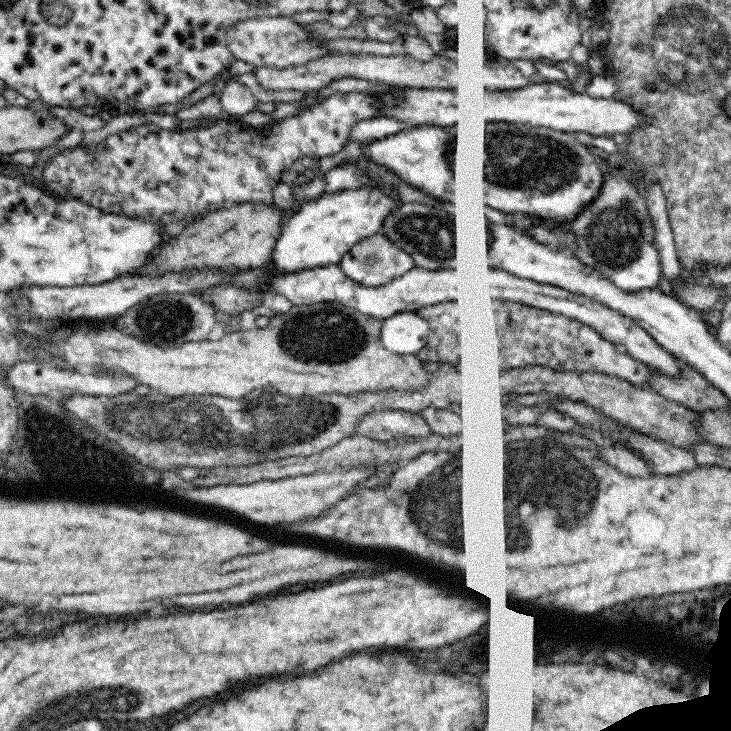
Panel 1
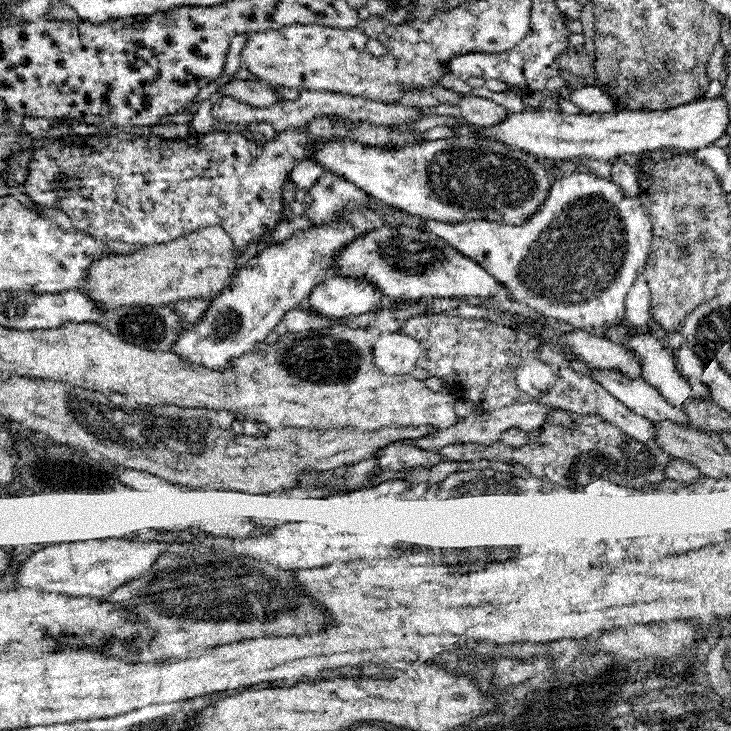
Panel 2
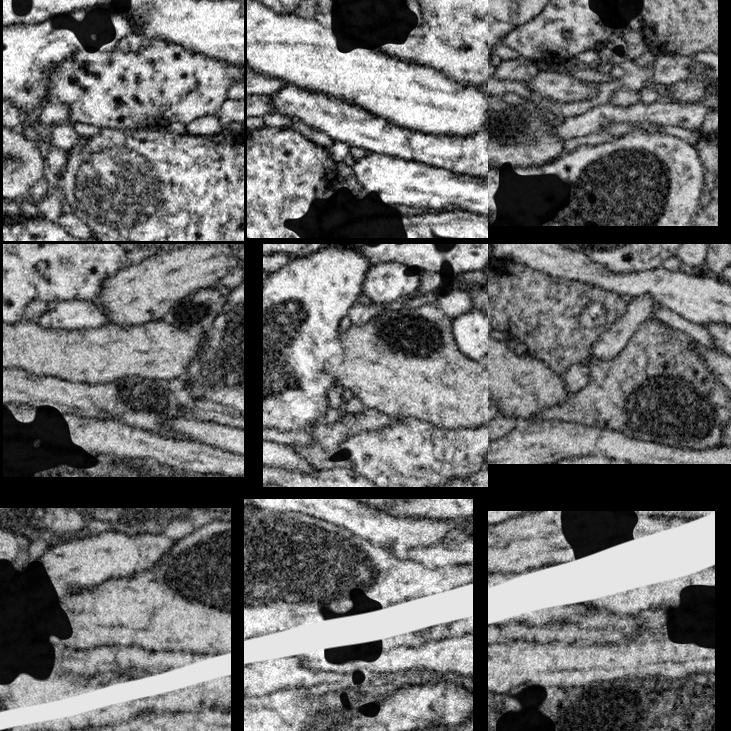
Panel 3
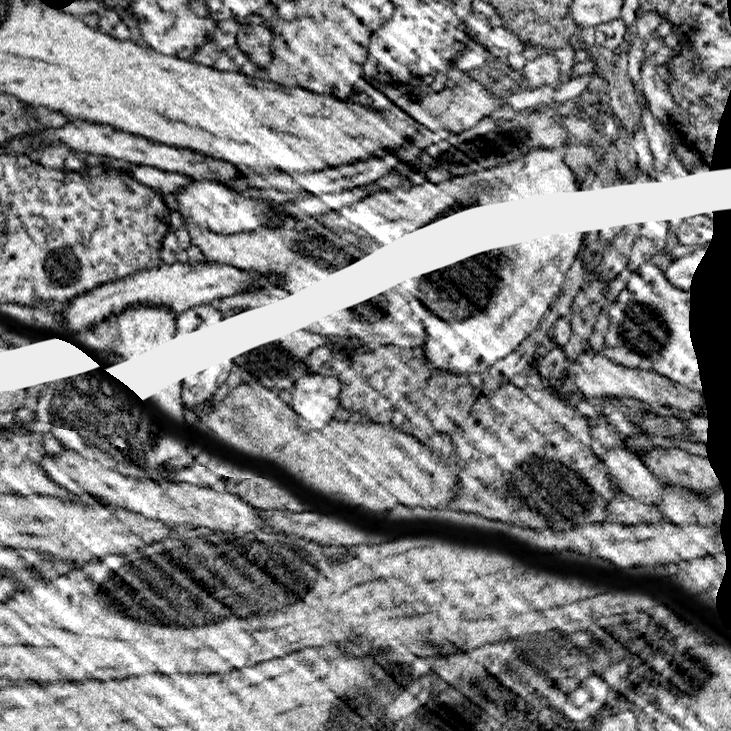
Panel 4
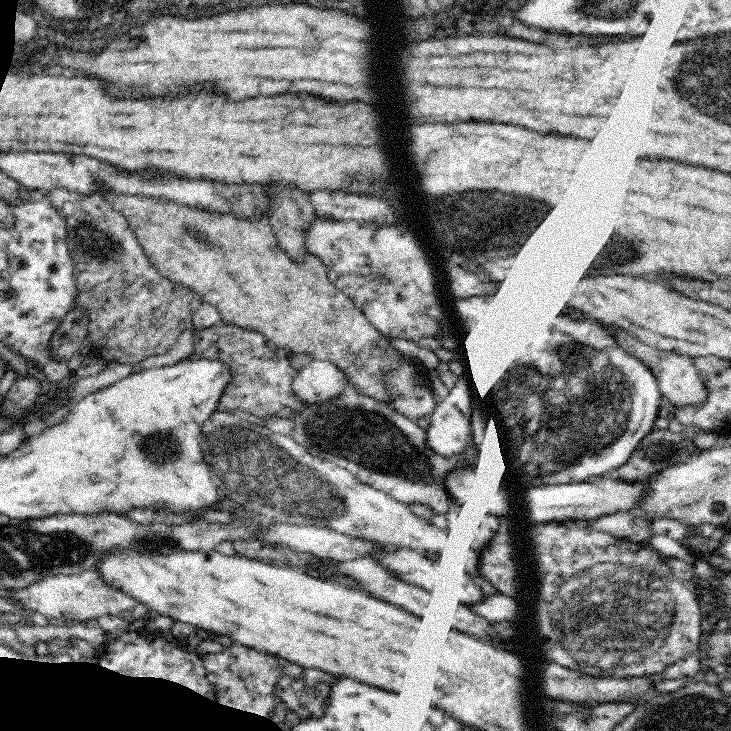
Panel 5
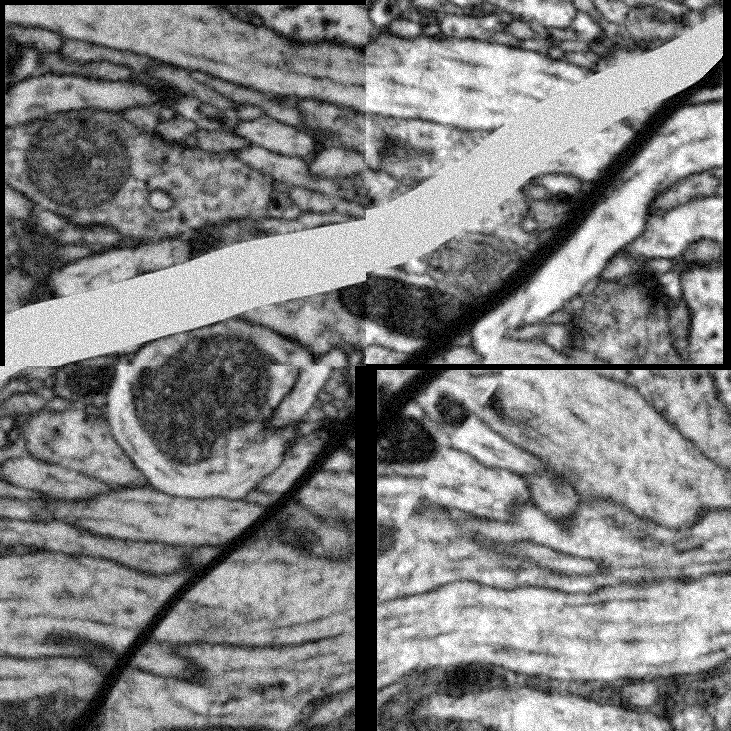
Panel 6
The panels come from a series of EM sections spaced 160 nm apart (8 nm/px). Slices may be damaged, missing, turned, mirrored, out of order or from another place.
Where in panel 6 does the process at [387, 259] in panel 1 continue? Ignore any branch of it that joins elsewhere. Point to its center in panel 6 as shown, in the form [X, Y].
[316, 366]

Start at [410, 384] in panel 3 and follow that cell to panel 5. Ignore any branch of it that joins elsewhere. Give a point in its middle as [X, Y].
[234, 261]

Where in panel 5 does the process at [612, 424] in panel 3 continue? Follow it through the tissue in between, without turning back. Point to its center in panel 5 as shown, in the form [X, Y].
[135, 315]

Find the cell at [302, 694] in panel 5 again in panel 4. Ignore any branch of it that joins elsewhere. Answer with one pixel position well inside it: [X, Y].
[224, 54]

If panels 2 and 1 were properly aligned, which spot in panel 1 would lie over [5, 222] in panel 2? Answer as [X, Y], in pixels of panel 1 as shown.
[15, 215]

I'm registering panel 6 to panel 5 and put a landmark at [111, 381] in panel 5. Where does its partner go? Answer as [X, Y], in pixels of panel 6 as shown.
[624, 260]

